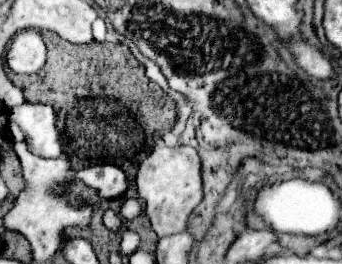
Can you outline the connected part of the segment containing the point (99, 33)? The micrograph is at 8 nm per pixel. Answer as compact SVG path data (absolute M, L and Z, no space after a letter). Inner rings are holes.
M98 17L92 25L92 33L96 41L105 42L108 40L108 42L114 42L113 34L107 31L105 22L100 17Z

